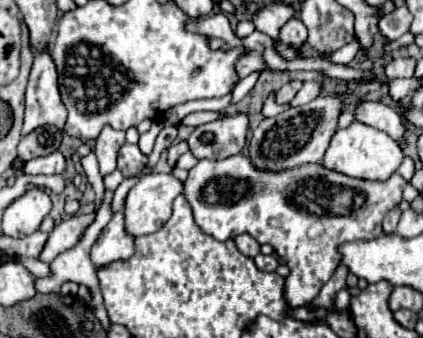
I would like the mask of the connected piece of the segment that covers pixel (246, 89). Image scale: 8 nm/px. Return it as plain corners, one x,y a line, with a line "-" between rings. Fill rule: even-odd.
254,71
254,73
250,73
248,77
244,77
238,85
236,85
236,89
234,89
234,95
232,95
232,103
238,103
244,95
248,95
250,91
252,91
252,87
256,85
256,81
258,81
258,77
260,77
260,73
262,71

